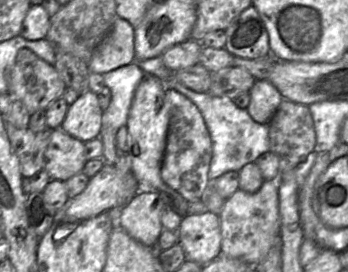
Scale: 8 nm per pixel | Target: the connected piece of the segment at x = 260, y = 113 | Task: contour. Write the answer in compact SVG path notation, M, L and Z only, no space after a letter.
M268 79L256 80L249 93L249 115L258 123L269 124L284 99L283 96Z

